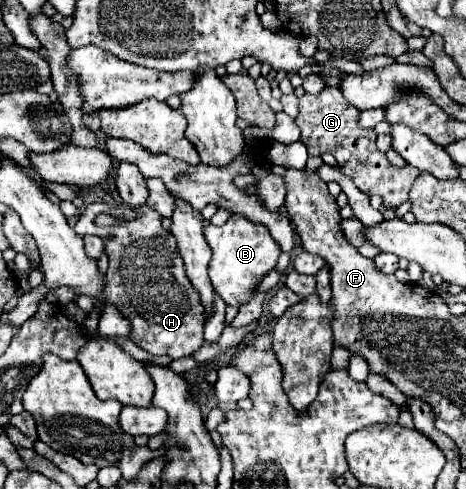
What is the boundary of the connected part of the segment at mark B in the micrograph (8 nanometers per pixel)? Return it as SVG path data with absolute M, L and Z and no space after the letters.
M232 215L224 225L206 225L204 229L206 241L212 247L212 261L210 261L210 279L214 285L214 291L234 307L242 307L250 301L252 289L256 283L276 265L282 249L278 247L278 241L266 231L266 227L258 223L250 223L244 215Z

